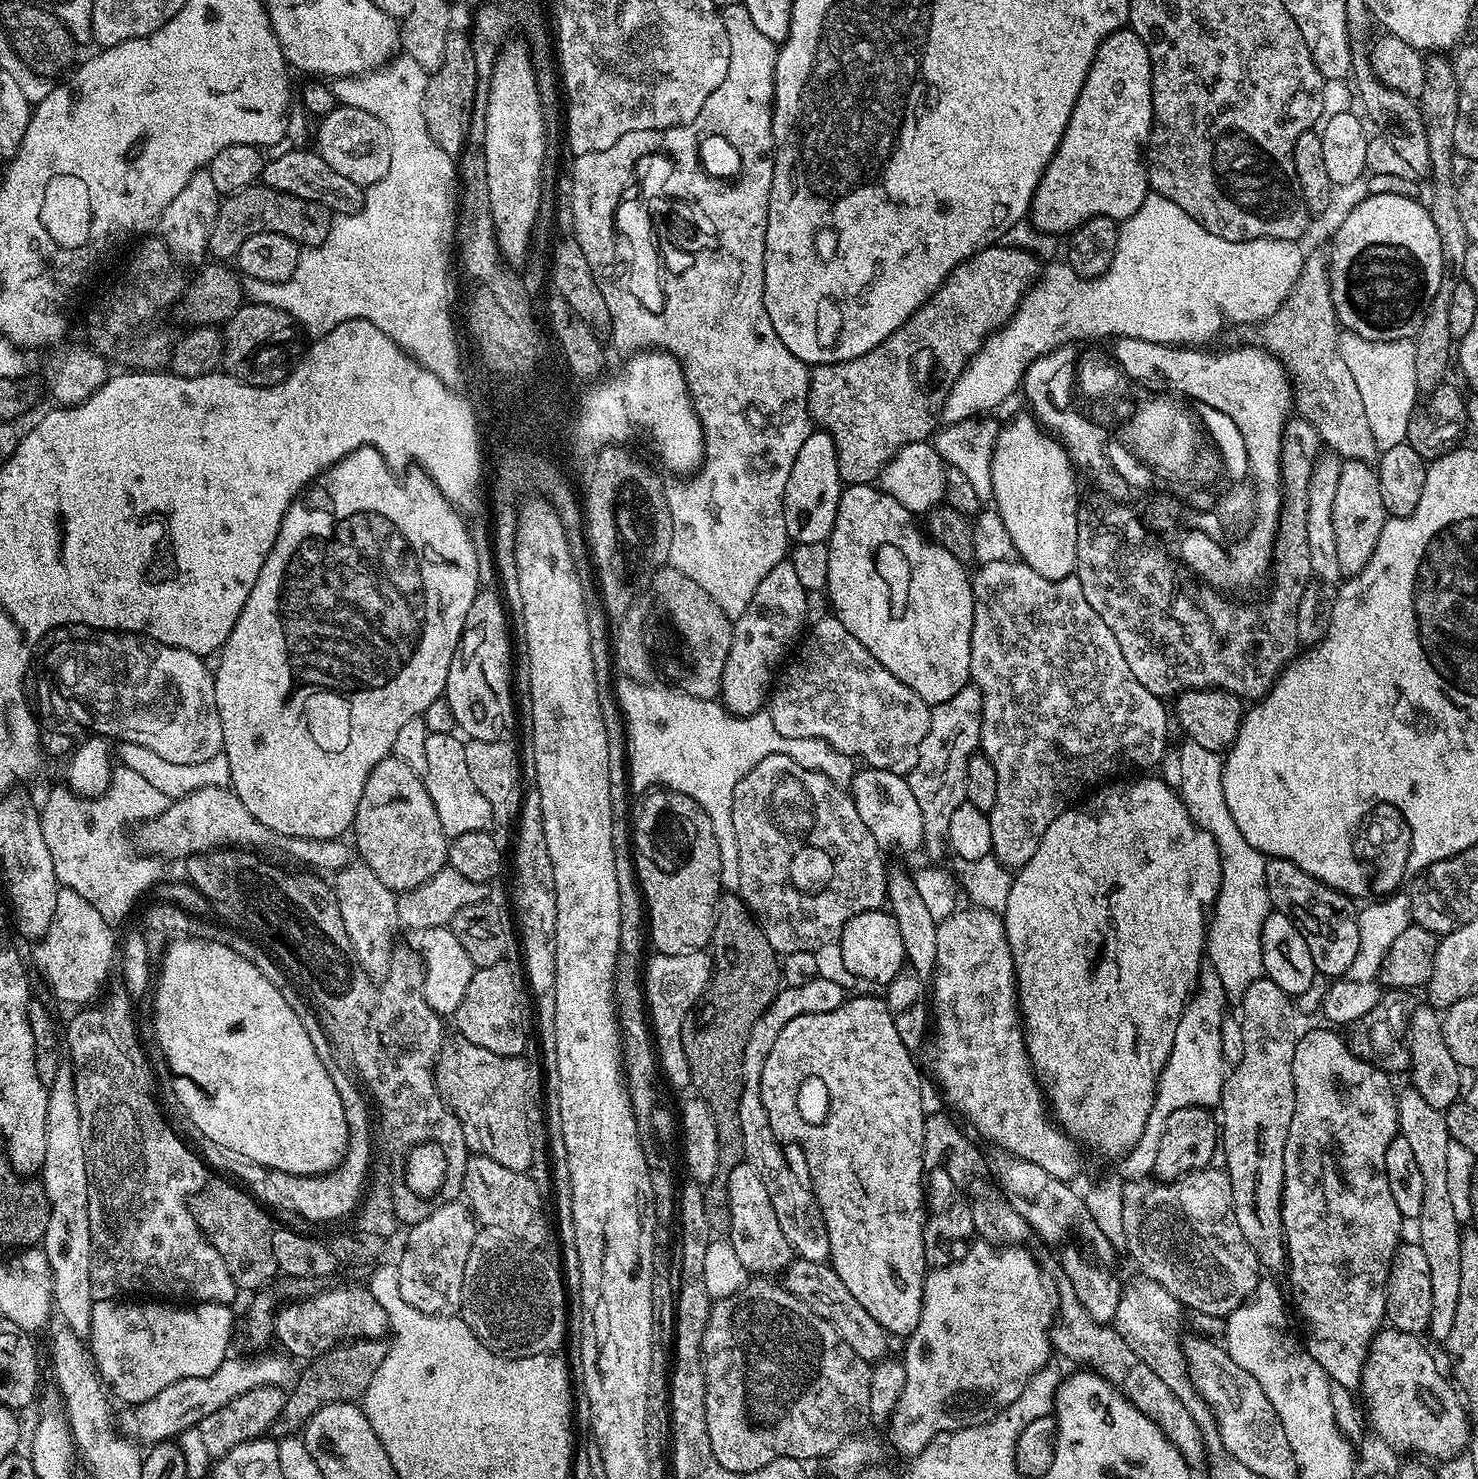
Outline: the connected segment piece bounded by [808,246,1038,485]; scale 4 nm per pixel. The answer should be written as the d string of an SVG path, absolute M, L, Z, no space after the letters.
M993 246L984 248L981 252L975 252L969 260L962 261L946 277L940 289L901 328L894 330L894 334L890 334L890 338L886 338L886 342L874 346L874 350L870 350L853 360L838 362L837 364L817 364L811 369L808 377L808 413L811 414L813 421L821 429L826 430L832 436L836 443L838 470L840 471L840 479L845 485L872 484L879 481L880 472L887 466L888 460L895 452L902 450L902 446L906 446L907 444L913 444L919 440L927 441L937 431L940 411L946 402L946 394L950 394L954 382L962 374L964 367L972 361L972 357L983 346L985 340L997 328L1003 328L1009 316L1016 311L1016 307L1020 305L1020 299L1022 299L1024 293L1032 287L1034 281L1037 279L1038 268L1036 272L1036 267L1038 267L1038 261L1033 256L1033 253L1031 251L1024 251L1021 248Z

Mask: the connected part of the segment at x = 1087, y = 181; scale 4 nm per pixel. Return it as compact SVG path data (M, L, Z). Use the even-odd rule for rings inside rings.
M1111 32L1098 46L1062 142L1038 182L1030 209L1033 227L1038 232L1068 234L1095 216L1108 216L1117 222L1133 216L1150 194L1142 155L1150 133L1150 54L1136 32Z

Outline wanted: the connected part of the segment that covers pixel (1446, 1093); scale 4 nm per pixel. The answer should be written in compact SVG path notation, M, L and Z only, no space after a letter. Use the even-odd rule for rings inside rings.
M1427 1002L1417 1003L1412 1009L1411 1016L1408 1017L1406 1043L1410 1061L1410 1077L1412 1076L1412 1080L1410 1080L1411 1087L1416 1088L1418 1094L1422 1094L1422 1098L1426 1098L1426 1102L1430 1102L1430 1106L1447 1110L1451 1104L1455 1104L1461 1099L1462 1080L1460 1084L1460 1075L1462 1075L1462 1069L1458 1062L1454 1062L1454 1054L1450 1054L1450 1046L1446 1046L1446 1038L1442 1038L1443 1025L1444 1021L1437 1009Z

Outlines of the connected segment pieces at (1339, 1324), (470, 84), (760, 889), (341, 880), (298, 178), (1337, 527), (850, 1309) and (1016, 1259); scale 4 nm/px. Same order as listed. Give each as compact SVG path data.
M1331 1027L1312 1028L1308 1033L1301 1035L1296 1041L1294 1058L1292 1059L1292 1073L1294 1074L1294 1118L1290 1118L1290 1126L1286 1134L1284 1147L1284 1189L1280 1199L1280 1217L1284 1227L1284 1247L1286 1249L1286 1273L1292 1283L1292 1296L1296 1299L1296 1308L1308 1327L1308 1340L1306 1336L1306 1351L1322 1366L1333 1385L1344 1388L1359 1389L1360 1375L1364 1363L1368 1361L1368 1347L1377 1332L1381 1331L1386 1320L1384 1310L1384 1287L1388 1283L1388 1273L1392 1266L1392 1256L1402 1243L1400 1237L1400 1224L1402 1217L1398 1206L1394 1202L1394 1194L1390 1194L1390 1182L1386 1174L1386 1146L1398 1135L1400 1123L1396 1109L1397 1089L1392 1089L1393 1077L1385 1072L1383 1067L1377 1066L1373 1061L1363 1060L1353 1054L1348 1048L1348 1041L1339 1031Z
M457 30L449 31L446 38L446 54L440 68L428 77L428 89L424 99L426 130L442 150L452 157L459 157L469 143L468 131L472 128L472 107L476 104L476 59L471 39Z
M770 754L770 758L762 758L738 786L734 786L734 802L732 803L732 821L734 830L732 836L738 838L738 863L740 863L742 878L740 879L739 897L748 906L748 911L756 918L760 929L766 934L770 946L774 946L777 954L787 954L794 951L815 952L818 946L835 944L840 939L842 930L850 918L863 912L875 912L885 903L888 895L889 869L884 868L884 856L880 843L870 834L866 822L858 814L858 806L854 806L851 795L841 785L836 784L826 774L806 770L794 762L786 754Z
M363 862L348 864L341 872L335 873L334 891L338 907L342 914L342 923L350 938L352 955L359 971L366 972L372 978L386 975L392 957L397 951L396 932L401 931L398 910L396 909L397 893L387 888L383 882Z
M296 148L293 152L284 152L267 161L260 172L263 187L273 188L282 194L294 194L294 198L306 198L329 208L333 214L356 212L364 205L365 189L359 184L350 182L350 178L342 178L334 166L330 166L320 157L319 151L307 152L304 148Z
M1344 460L1333 504L1335 547L1344 578L1357 576L1370 562L1374 546L1378 546L1385 519L1382 490L1378 490L1375 467L1361 460Z
M799 1258L793 1259L782 1273L782 1284L790 1294L806 1302L806 1306L810 1306L810 1310L818 1314L823 1323L834 1326L834 1330L838 1330L838 1334L844 1339L844 1346L854 1350L858 1358L869 1362L885 1359L887 1352L884 1351L888 1348L888 1340L890 1341L889 1333L885 1332L882 1326L878 1326L878 1322L874 1322L874 1318L866 1314L866 1310L862 1310L858 1298L854 1298L854 1294L846 1290L846 1285L843 1284L842 1278L838 1278L831 1263L819 1264Z
M976 1242L969 1247L968 1252L960 1260L954 1260L951 1264L936 1266L924 1277L924 1305L922 1314L918 1318L918 1326L913 1332L908 1333L902 1355L902 1363L906 1370L906 1382L902 1386L902 1394L896 1403L896 1410L890 1417L892 1432L896 1435L896 1448L907 1458L915 1458L921 1450L932 1441L940 1432L957 1432L963 1428L972 1428L976 1424L985 1424L987 1420L994 1419L1001 1410L1010 1407L1022 1394L1024 1387L1028 1385L1028 1379L1039 1368L1049 1363L1054 1349L1052 1341L1048 1338L1048 1330L1054 1323L1054 1300L1052 1304L1052 1292L1044 1281L1044 1272L1040 1264L1027 1252L1024 1246L997 1246Z

